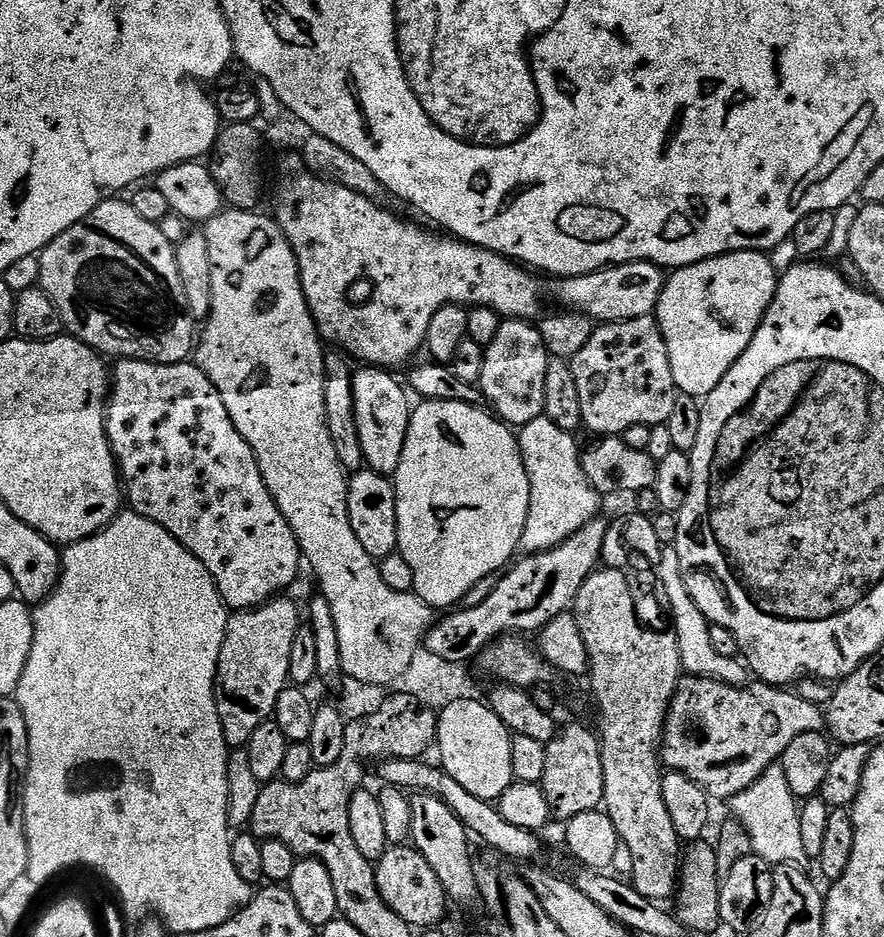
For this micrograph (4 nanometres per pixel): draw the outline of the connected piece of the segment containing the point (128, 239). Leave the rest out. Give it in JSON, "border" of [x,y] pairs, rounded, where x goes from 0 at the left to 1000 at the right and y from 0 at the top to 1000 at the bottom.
{"border":[[[144,212],[118,213],[93,237],[53,260],[44,274],[44,306],[66,327],[76,358],[94,363],[119,381],[131,380],[136,384],[206,388],[218,379],[224,350],[210,327],[206,297],[201,297],[199,261],[188,256],[179,239],[158,232]]]}

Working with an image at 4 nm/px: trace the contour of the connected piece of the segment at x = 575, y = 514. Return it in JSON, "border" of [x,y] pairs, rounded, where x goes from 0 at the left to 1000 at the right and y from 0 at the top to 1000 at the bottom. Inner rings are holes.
{"border":[[[613,443],[587,458],[586,469],[590,493],[600,510],[600,549],[595,549],[595,566],[590,566],[588,589],[617,589],[640,578],[640,574],[654,570],[654,566],[675,554],[680,550],[681,530],[670,518],[658,494],[658,482],[652,479],[653,466],[648,462],[632,458],[618,443]]]}

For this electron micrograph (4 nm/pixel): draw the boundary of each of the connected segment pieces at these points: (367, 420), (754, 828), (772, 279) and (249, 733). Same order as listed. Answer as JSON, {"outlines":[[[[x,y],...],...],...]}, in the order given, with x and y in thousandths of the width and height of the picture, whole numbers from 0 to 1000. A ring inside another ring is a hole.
{"outlines":[[[[407,391],[399,396],[400,442],[405,446],[405,467],[410,467],[412,494],[420,503],[442,509],[455,493],[455,476],[464,455],[466,435],[458,411],[447,406],[442,396],[424,391]]],[[[881,818],[869,820],[862,830],[857,830],[857,835],[828,851],[826,861],[827,870],[836,875],[844,890],[848,890],[854,912],[862,915],[873,924],[898,922],[903,926],[915,925],[916,916],[912,911],[912,903],[907,903],[903,852],[894,843],[894,835],[889,835],[889,826]]],[[[822,269],[820,273],[766,286],[752,298],[740,336],[753,365],[753,378],[758,382],[766,419],[788,425],[802,423],[848,369],[878,313],[880,286],[878,290],[869,276],[863,269]]],[[[309,638],[290,649],[264,652],[258,658],[256,681],[249,691],[244,712],[244,752],[247,766],[251,771],[251,783],[259,799],[279,796],[283,788],[287,788],[287,779],[309,767],[316,742],[327,733],[328,688],[333,685],[333,677],[337,677],[342,668],[342,662],[334,642],[321,639],[326,638]]]]}

